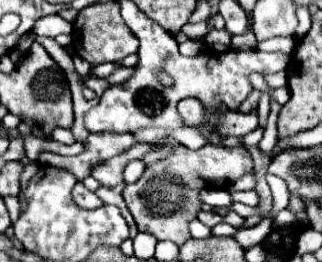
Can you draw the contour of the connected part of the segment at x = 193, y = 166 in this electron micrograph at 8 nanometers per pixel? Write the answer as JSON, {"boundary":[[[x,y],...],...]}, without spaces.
{"boundary":[[[163,138],[161,142],[155,142],[151,146],[153,150],[171,148],[171,152],[165,158],[147,164],[143,176],[137,182],[125,186],[123,198],[131,216],[135,218],[139,232],[149,232],[157,240],[171,240],[175,244],[185,244],[191,238],[189,222],[195,220],[201,210],[203,202],[199,196],[203,190],[227,188],[235,178],[241,178],[253,168],[251,154],[243,146],[225,148],[205,144],[199,150],[189,150],[173,138]]]}

